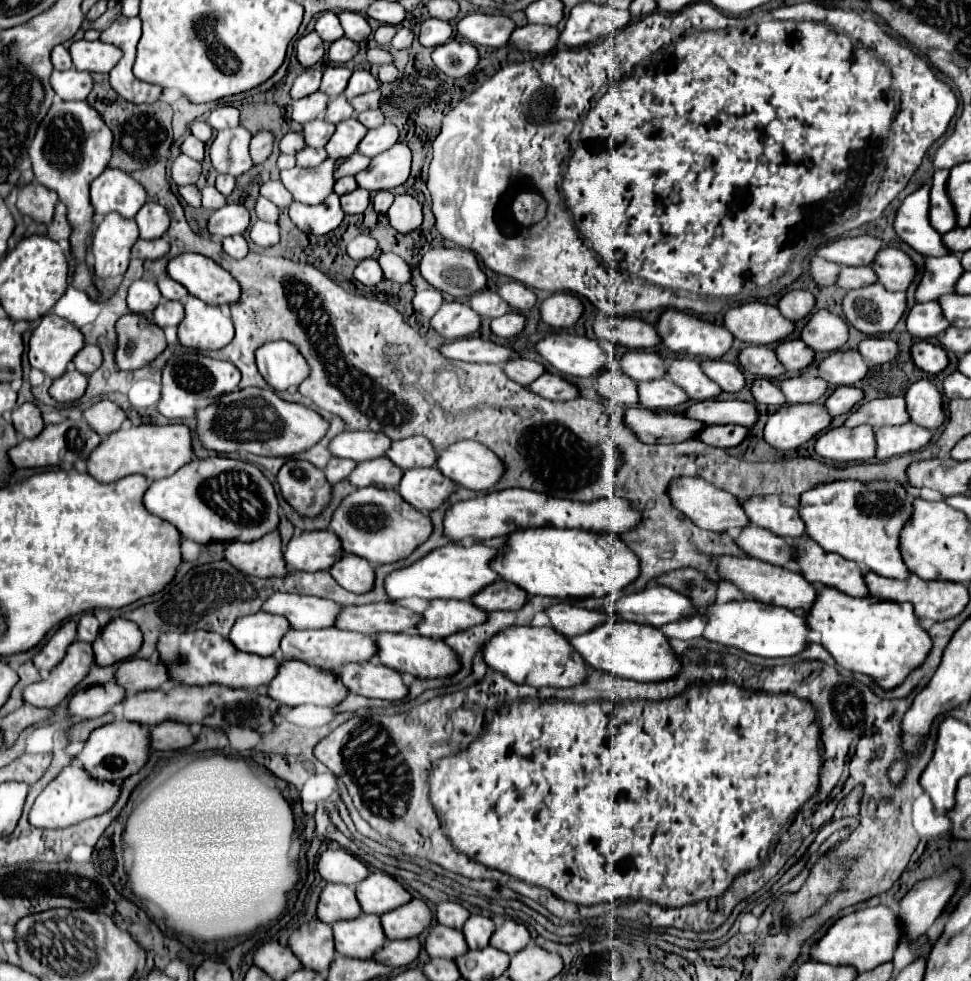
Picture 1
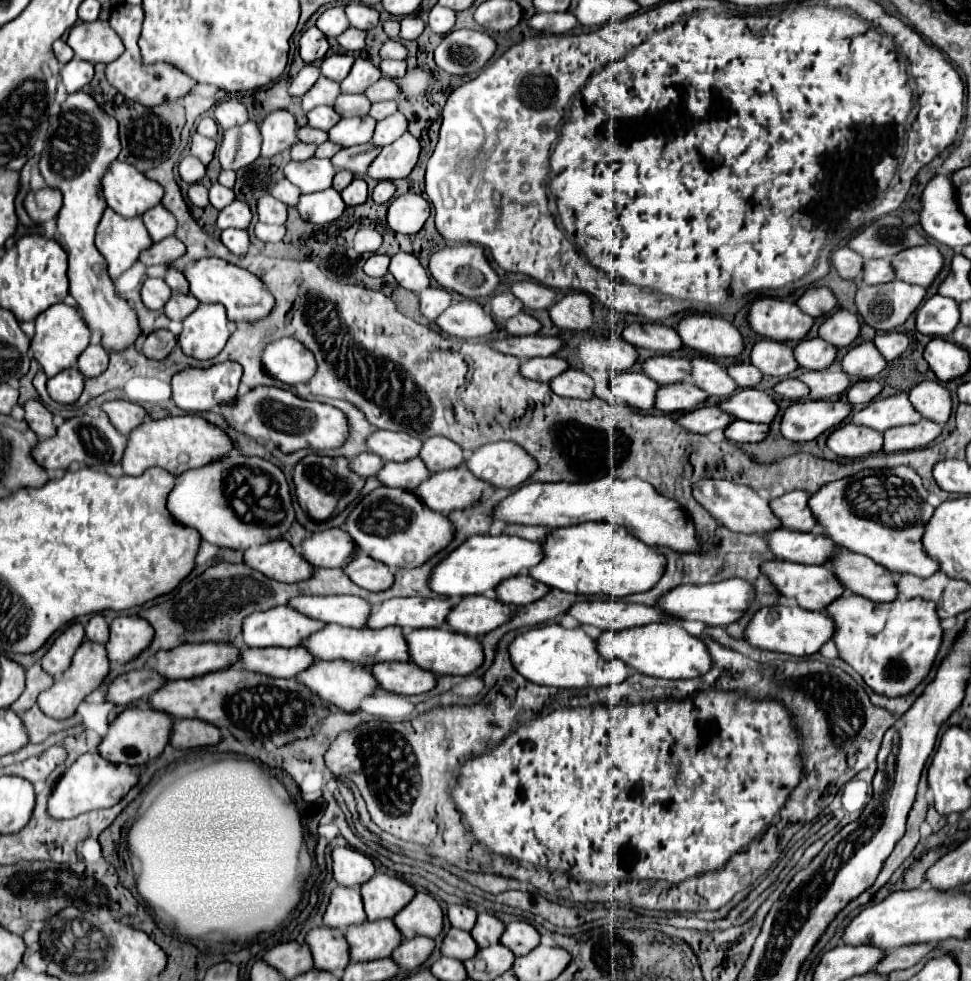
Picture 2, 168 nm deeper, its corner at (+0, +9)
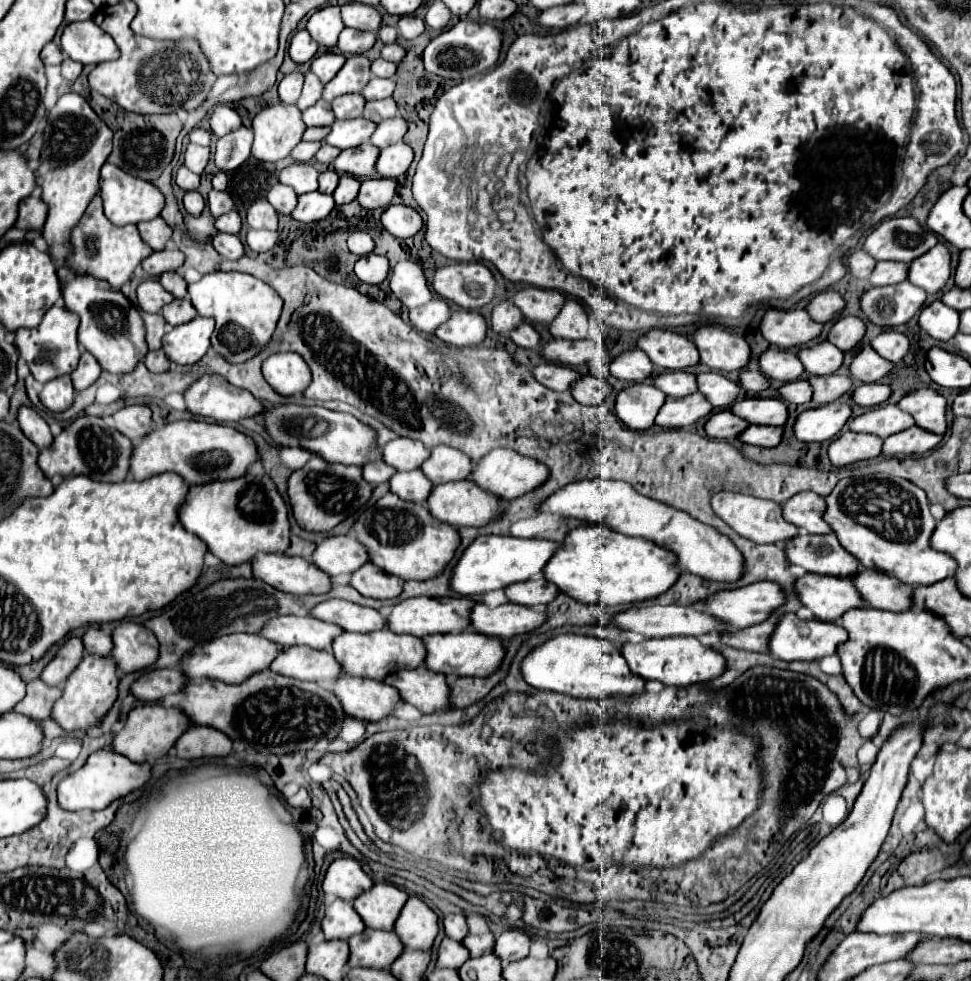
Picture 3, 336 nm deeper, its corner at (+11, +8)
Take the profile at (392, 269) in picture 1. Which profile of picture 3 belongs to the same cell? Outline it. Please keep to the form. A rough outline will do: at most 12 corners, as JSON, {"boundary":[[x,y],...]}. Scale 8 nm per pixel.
{"boundary":[[417,262],[393,268],[391,290],[407,308],[433,298]]}

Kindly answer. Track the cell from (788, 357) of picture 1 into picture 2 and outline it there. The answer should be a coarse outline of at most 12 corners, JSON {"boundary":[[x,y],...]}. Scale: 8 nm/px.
{"boundary":[[818,337],[802,339],[794,357],[802,369],[826,369],[836,347]]}

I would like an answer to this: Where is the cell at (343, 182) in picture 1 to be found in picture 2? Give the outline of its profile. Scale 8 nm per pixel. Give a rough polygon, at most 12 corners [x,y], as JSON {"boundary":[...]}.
{"boundary":[[338,171],[332,187],[342,191],[352,183],[354,173]]}

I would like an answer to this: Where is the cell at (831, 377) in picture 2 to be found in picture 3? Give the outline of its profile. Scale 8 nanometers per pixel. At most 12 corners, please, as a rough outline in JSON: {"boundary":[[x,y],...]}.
{"boundary":[[849,376],[809,378],[813,402],[835,402],[853,388]]}

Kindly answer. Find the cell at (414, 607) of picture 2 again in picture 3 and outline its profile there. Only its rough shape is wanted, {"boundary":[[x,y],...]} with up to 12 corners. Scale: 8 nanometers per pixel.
{"boundary":[[409,598],[387,628],[431,636],[465,632],[471,598]]}

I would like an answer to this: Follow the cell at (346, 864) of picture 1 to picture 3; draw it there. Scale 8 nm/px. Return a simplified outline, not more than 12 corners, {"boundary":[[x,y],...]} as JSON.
{"boundary":[[349,856],[333,860],[325,894],[353,902],[373,880]]}

